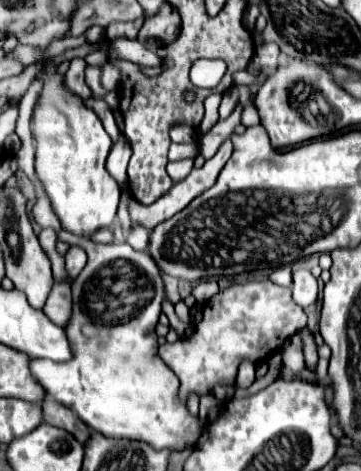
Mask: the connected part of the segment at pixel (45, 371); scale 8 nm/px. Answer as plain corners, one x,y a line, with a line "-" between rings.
67,231
59,233
61,241
79,245
87,251
87,265
77,279
73,279
73,301
75,301
75,321
67,325
67,337
71,341
75,357
69,363
53,363
43,359
31,361
31,373
47,389
47,395
67,405
79,419
99,431
105,437
113,439
131,439
151,445
155,451
183,451
189,445
195,445
203,425
199,417
193,417
187,411
187,405
179,399
179,379
175,373
159,359
159,341
155,325
161,315
161,305
165,299
165,283
161,273
151,261
149,253
135,251
127,243
93,243
91,239
75,237

